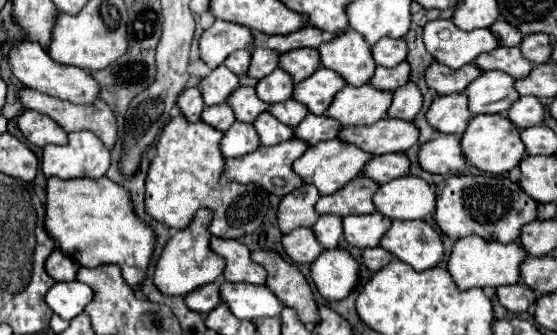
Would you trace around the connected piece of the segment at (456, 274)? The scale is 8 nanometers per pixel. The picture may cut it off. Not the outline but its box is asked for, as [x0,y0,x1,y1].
[448,236,526,290]

